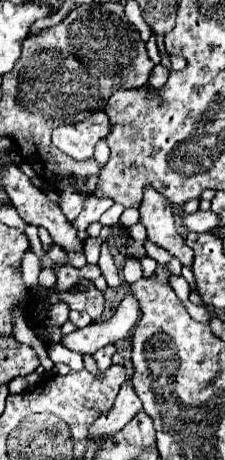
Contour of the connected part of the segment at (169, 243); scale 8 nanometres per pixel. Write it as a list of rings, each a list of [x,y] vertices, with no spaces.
[[[144,187],[144,197],[140,203],[140,223],[148,231],[148,239],[164,247],[170,255],[178,257],[182,265],[192,265],[192,251],[184,243],[182,235],[176,231],[172,203],[158,193],[154,187]]]

